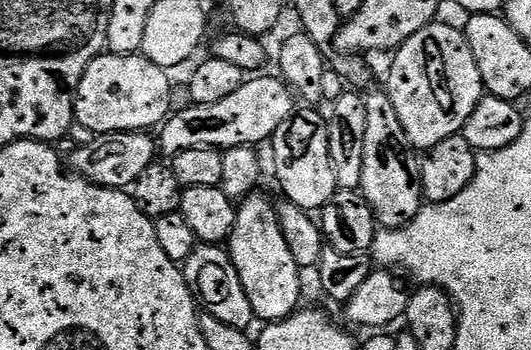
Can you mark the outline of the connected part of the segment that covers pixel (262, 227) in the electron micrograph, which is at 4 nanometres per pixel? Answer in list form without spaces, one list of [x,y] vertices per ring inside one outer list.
[[[252,192],[238,203],[229,253],[237,268],[237,276],[241,276],[241,284],[245,284],[245,296],[249,296],[256,319],[264,318],[262,321],[270,324],[290,318],[300,309],[303,282],[299,279],[301,267],[297,260],[293,260],[293,252],[289,252],[289,244],[285,242],[276,203],[259,193]]]

